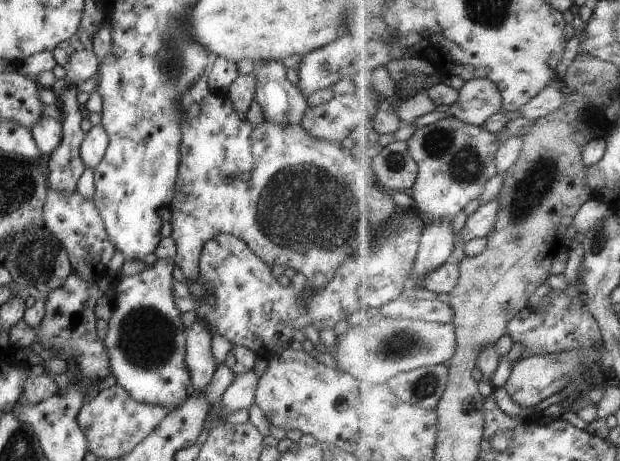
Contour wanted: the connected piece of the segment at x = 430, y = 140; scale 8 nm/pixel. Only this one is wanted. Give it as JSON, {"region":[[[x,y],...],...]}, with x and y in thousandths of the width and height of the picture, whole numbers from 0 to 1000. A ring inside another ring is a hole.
{"region":[[[724,245],[724,254],[677,275],[655,308],[660,317],[661,338],[668,341],[676,360],[671,399],[660,421],[668,432],[669,453],[692,473],[732,477],[742,464],[742,456],[748,456],[761,434],[774,438],[773,430],[777,425],[784,399],[805,373],[802,356],[797,351],[797,334],[805,323],[802,291],[748,265],[732,247]]]}

